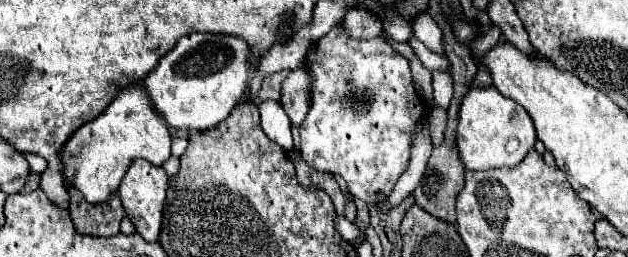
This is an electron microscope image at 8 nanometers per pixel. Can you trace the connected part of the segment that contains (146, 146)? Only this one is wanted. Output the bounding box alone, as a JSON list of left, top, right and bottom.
[59,84,169,204]

